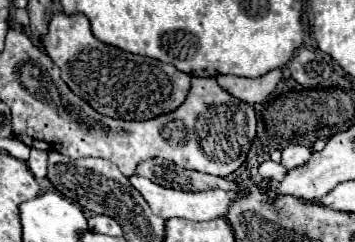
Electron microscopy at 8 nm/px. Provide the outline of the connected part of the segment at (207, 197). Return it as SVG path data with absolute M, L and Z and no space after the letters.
M131 175L129 181L145 197L153 213L161 219L183 217L191 221L209 221L223 215L235 197L235 193L227 193L221 189L201 193L175 191L161 187L141 175Z

